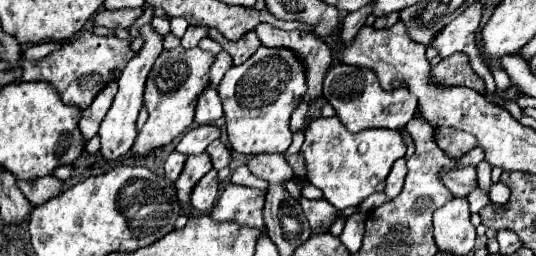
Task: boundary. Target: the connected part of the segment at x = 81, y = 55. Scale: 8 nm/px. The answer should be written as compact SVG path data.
M82 32L80 38L62 44L60 50L48 54L42 60L24 60L22 66L22 80L40 80L52 84L64 104L74 104L80 108L86 108L86 104L94 100L94 96L104 88L104 84L110 78L110 72L120 72L124 64L134 56L130 50L130 42L118 40L114 36L96 36L92 32Z

